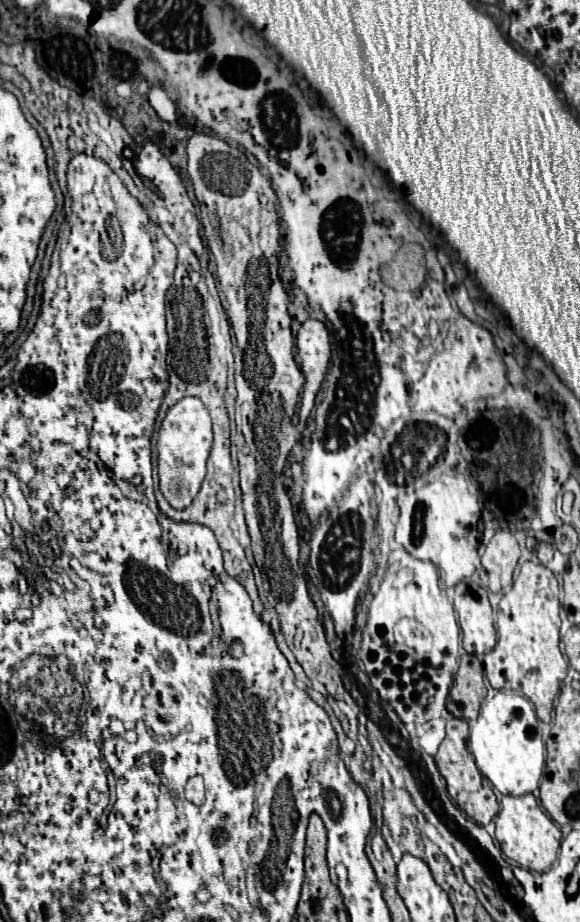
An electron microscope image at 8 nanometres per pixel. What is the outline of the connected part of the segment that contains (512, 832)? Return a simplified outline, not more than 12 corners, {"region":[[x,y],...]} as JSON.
{"region":[[505,795],[495,817],[501,851],[547,871],[561,847],[559,825],[535,795]]}

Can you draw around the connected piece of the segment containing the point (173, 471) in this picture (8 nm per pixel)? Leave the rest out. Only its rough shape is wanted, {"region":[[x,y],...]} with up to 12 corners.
{"region":[[201,399],[167,411],[159,489],[187,509],[207,473],[211,417]]}

